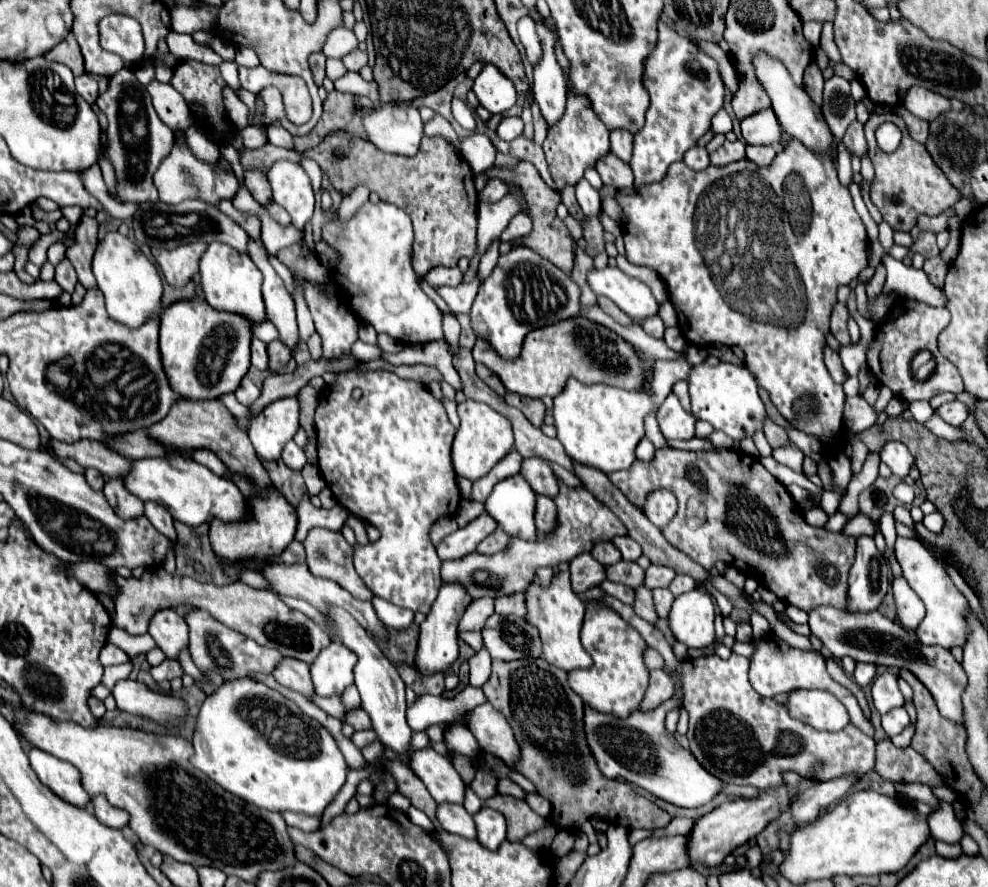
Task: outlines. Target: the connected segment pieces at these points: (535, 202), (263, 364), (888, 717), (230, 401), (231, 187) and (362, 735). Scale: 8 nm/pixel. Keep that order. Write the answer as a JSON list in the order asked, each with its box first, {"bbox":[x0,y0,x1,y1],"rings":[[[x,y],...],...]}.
[{"bbox":[486,161,574,275],"rings":[[[520,161],[516,165],[516,169],[490,169],[486,175],[502,177],[506,181],[518,181],[518,185],[524,193],[524,199],[526,199],[526,213],[532,219],[532,231],[520,239],[520,245],[528,245],[528,247],[536,249],[540,255],[548,257],[554,265],[558,265],[566,275],[570,275],[572,261],[574,261],[574,239],[572,239],[572,233],[568,231],[568,227],[564,225],[564,221],[558,219],[558,215],[556,215],[556,205],[560,203],[560,193],[550,189],[542,181],[536,167],[528,161]]]},{"bbox":[252,339,268,371],"rings":[[[252,339],[252,365],[260,371],[268,369],[268,355],[266,355],[266,343],[262,343],[260,339]]]},{"bbox":[882,707,910,737],"rings":[[[896,707],[896,709],[888,711],[886,715],[882,715],[882,727],[888,737],[898,735],[908,723],[910,723],[910,715],[906,713],[904,707]]]},{"bbox":[219,395,250,419],"rings":[[[222,395],[219,400],[224,403],[226,408],[234,415],[237,419],[247,419],[250,414],[250,409],[247,406],[240,404],[235,395]]]},{"bbox":[154,145,238,205],"rings":[[[174,145],[170,155],[162,161],[154,175],[154,183],[160,193],[162,203],[180,203],[184,199],[202,199],[210,205],[216,205],[220,199],[232,199],[238,191],[238,181],[234,175],[224,173],[218,165],[210,167],[202,161],[198,161],[190,149],[184,145]]]},{"bbox":[352,729,376,749],"rings":[[[368,729],[368,731],[356,731],[356,733],[352,735],[352,743],[354,743],[356,747],[360,747],[360,749],[372,745],[374,739],[376,739],[376,733],[374,733],[372,729]]]}]

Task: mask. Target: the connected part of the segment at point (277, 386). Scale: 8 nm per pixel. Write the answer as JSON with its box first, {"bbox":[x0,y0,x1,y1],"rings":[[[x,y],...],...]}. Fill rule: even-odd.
{"bbox":[252,355,358,415],"rings":[[[350,355],[348,359],[342,361],[328,361],[324,363],[322,359],[318,361],[308,361],[304,365],[300,365],[296,371],[292,373],[284,373],[284,375],[270,375],[264,379],[264,387],[262,387],[262,395],[256,399],[256,403],[252,403],[252,415],[260,413],[262,407],[266,407],[268,403],[282,399],[282,397],[296,397],[298,391],[316,375],[324,375],[324,371],[348,371],[356,365],[358,361]]]}

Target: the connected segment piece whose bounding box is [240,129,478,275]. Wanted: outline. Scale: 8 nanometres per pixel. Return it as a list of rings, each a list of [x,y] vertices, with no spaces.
[[[334,131],[314,149],[298,153],[286,147],[266,143],[258,149],[242,149],[240,163],[244,171],[260,169],[268,171],[272,163],[286,159],[300,163],[302,157],[314,159],[322,173],[328,177],[332,187],[346,197],[354,187],[368,187],[378,193],[382,201],[388,201],[406,211],[414,223],[414,245],[412,245],[412,267],[418,275],[426,275],[432,267],[456,267],[460,257],[472,257],[476,251],[476,207],[478,193],[474,189],[474,173],[462,155],[444,139],[422,139],[422,147],[416,157],[388,155],[378,147],[372,147],[368,139],[354,137],[346,131]]]

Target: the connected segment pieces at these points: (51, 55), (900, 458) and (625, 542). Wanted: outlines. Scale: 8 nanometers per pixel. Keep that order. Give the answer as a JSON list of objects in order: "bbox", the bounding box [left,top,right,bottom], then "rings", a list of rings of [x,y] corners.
[{"bbox":[44,33,84,75],"rings":[[[68,33],[68,37],[62,43],[58,43],[56,47],[52,47],[44,57],[48,61],[60,61],[60,63],[68,65],[74,75],[84,73],[84,59],[82,59],[80,47],[78,47],[78,43],[76,43],[72,33]]]},{"bbox":[880,441,914,477],"rings":[[[888,441],[882,447],[880,457],[882,457],[882,463],[886,463],[892,469],[892,473],[898,477],[906,477],[914,463],[908,447],[904,447],[904,443],[900,443],[900,441]]]},{"bbox":[612,535,642,561],"rings":[[[618,535],[618,537],[614,537],[614,539],[612,539],[612,543],[614,543],[614,545],[620,549],[622,559],[636,561],[636,559],[642,555],[640,545],[638,545],[634,539],[630,539],[628,535]]]}]

